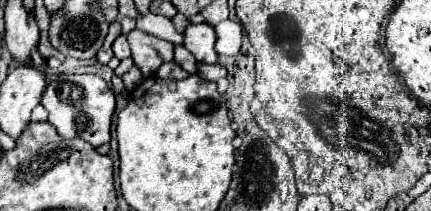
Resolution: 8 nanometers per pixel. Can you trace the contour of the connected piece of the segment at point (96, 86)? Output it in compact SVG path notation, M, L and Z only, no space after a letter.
M62 75L58 81L46 85L42 93L42 107L48 113L48 123L52 123L64 139L84 139L92 147L110 143L110 123L116 107L114 93L106 81L98 75Z

